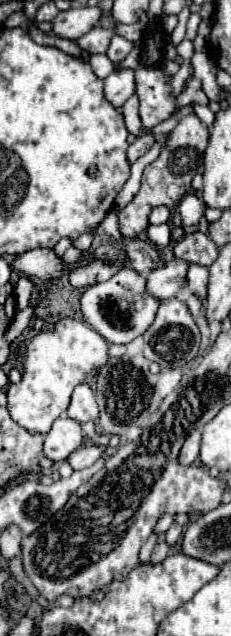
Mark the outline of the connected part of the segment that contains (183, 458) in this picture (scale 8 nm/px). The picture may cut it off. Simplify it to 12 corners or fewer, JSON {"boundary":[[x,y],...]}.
{"boundary":[[193,433],[181,447],[179,463],[191,465],[199,455],[201,433]]}

